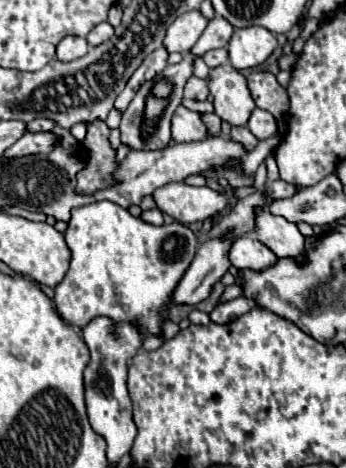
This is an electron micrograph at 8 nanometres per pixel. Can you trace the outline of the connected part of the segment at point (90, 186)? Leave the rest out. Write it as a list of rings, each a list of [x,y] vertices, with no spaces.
[[[102,119],[86,123],[86,137],[80,141],[84,171],[76,175],[76,193],[94,195],[104,187],[114,187],[114,171],[118,167],[116,149],[110,145],[110,127]]]

